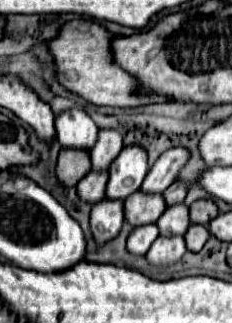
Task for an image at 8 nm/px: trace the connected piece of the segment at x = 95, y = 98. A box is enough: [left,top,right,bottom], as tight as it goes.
[50,19,172,107]

